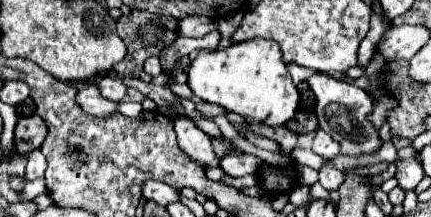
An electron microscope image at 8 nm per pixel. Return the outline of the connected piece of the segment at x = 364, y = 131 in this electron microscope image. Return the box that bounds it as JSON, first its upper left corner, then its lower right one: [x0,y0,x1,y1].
[307,74,381,156]

